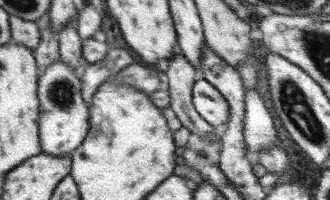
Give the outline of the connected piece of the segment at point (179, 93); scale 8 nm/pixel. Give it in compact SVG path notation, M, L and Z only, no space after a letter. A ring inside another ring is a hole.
M173 54L167 62L165 78L169 92L169 108L179 118L181 126L205 142L215 142L217 134L213 127L201 118L191 102L191 87L198 73L185 60L183 54Z

